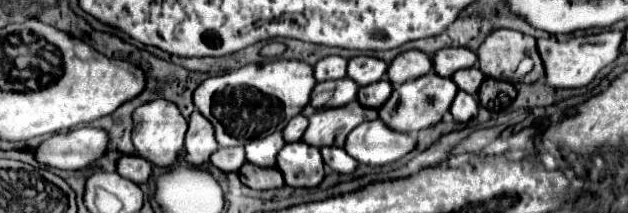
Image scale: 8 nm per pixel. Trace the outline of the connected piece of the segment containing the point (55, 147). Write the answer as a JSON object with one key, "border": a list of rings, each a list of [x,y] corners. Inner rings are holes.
{"border":[[[74,128],[60,132],[40,142],[34,148],[34,158],[52,168],[60,170],[80,170],[100,158],[106,148],[106,132],[98,128]]]}

